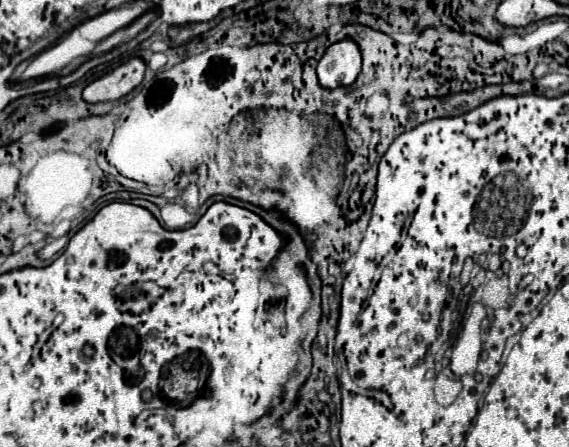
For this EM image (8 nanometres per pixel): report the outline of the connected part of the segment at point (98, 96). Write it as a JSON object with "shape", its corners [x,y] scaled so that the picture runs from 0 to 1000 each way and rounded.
{"shape":[[[232,128],[225,141],[204,150],[200,159],[172,172],[158,190],[148,195],[144,217],[151,230],[176,230],[176,226],[200,226],[225,213],[236,195],[250,186],[257,141],[246,128]]]}

